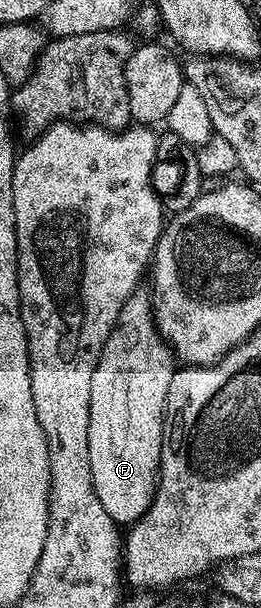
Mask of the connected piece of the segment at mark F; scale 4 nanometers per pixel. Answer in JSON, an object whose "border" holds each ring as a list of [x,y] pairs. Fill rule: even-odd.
{"border":[[[143,293],[131,295],[122,305],[118,321],[96,362],[94,377],[90,377],[90,477],[102,509],[118,525],[139,521],[156,495],[166,393],[170,393],[173,370],[172,349],[156,328],[151,298]]]}

